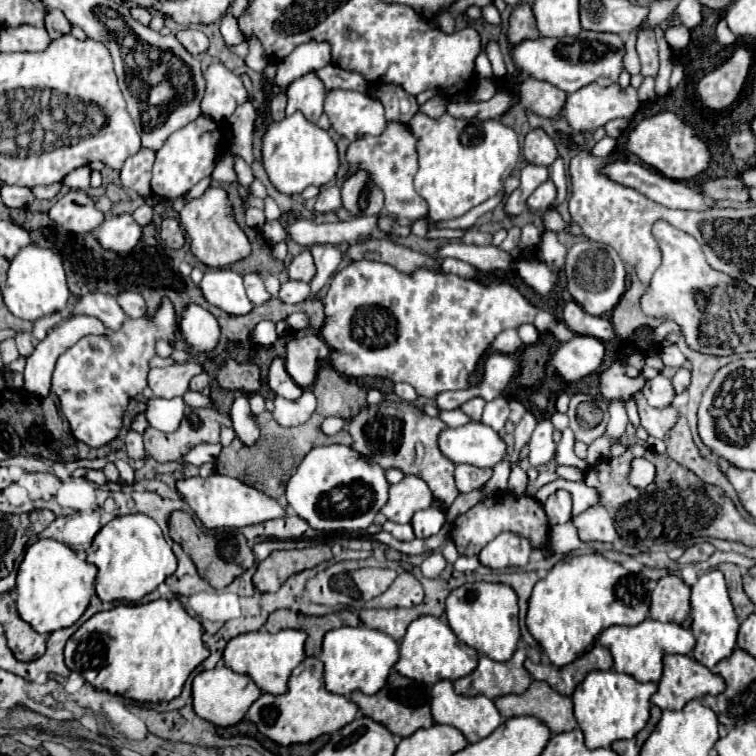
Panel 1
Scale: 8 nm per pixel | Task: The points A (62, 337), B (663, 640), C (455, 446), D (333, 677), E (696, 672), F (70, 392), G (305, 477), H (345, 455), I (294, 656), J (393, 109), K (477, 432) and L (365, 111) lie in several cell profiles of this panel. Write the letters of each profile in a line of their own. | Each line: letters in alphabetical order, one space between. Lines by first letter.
A
B
C K
D
E
F
G H
I
J
L

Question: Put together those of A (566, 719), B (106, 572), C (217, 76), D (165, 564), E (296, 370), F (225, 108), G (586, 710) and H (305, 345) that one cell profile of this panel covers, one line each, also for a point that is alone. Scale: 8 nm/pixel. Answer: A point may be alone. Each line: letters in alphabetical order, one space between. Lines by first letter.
A
B D
C F
E H
G

